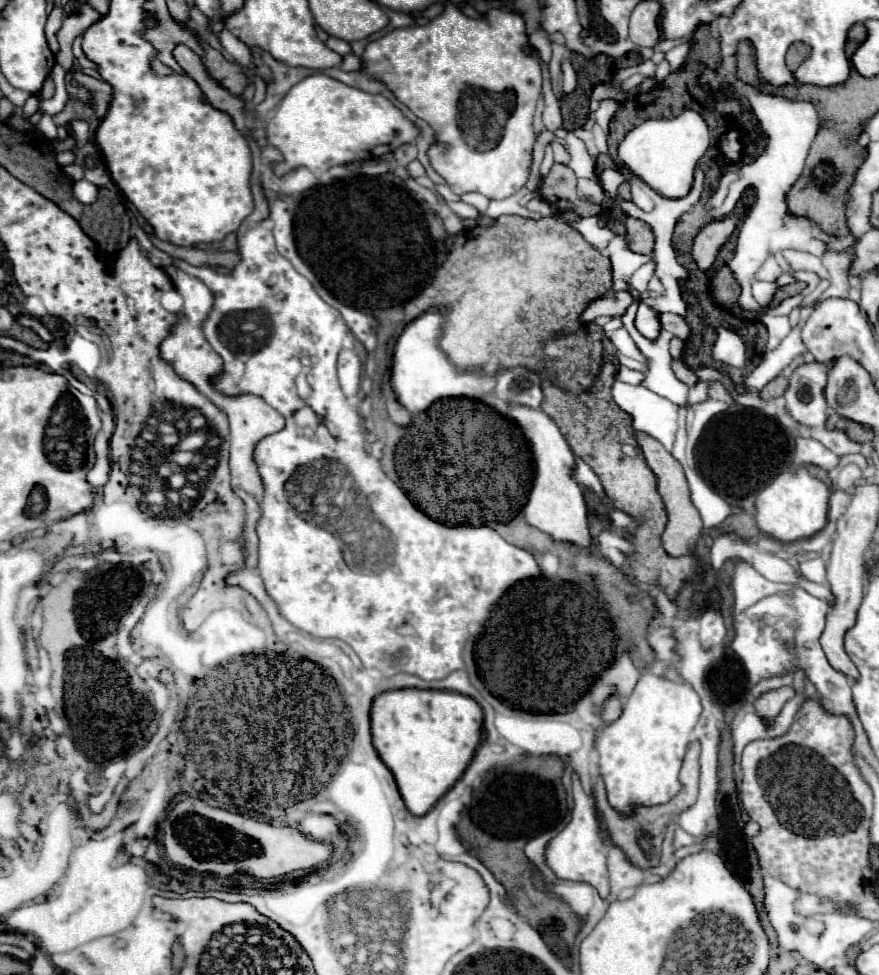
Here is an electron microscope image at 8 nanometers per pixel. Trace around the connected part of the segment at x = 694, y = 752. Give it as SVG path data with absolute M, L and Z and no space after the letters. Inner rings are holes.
M693 743L685 755L685 761L683 761L683 767L681 767L681 783L683 783L683 791L673 797L669 803L665 805L657 805L657 807L641 807L637 809L633 815L629 817L623 817L619 815L617 811L611 809L611 805L607 803L607 797L605 797L605 789L601 785L601 779L595 781L595 803L597 803L597 811L601 815L601 821L603 821L603 827L607 829L609 833L609 839L619 847L623 849L623 853L627 855L627 859L637 865L639 869L649 869L649 867L657 867L659 865L659 857L661 857L661 843L663 843L663 837L665 837L665 831L667 831L667 825L671 823L671 819L675 815L679 815L681 811L685 811L689 805L695 803L697 799L697 791L699 791L699 743Z

